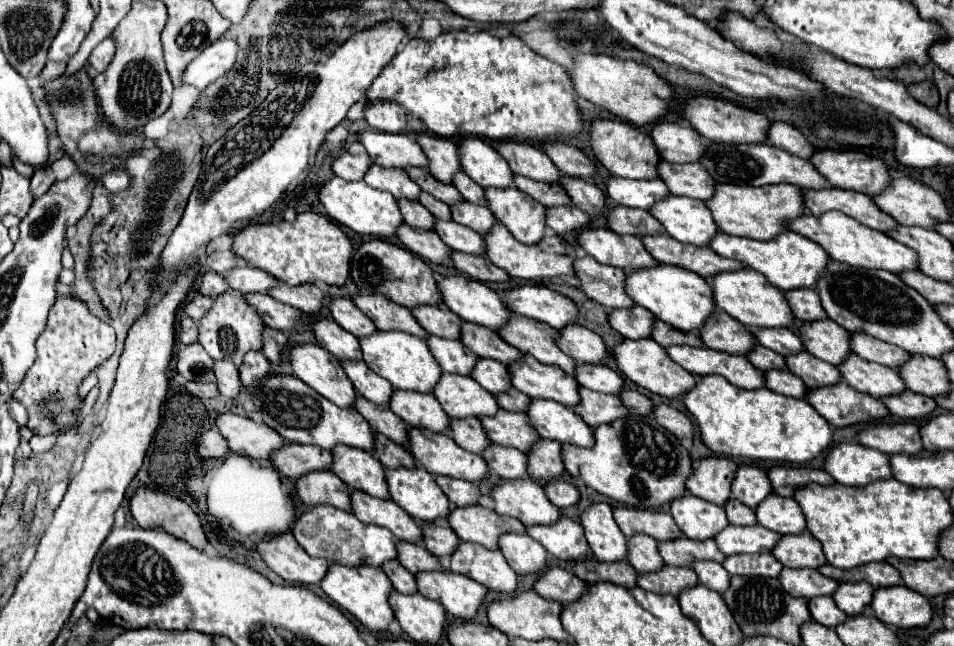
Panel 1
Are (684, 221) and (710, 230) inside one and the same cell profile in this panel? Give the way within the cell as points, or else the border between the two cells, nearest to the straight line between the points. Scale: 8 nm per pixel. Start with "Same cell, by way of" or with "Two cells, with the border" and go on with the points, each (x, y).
Same cell, by way of (697, 225)

